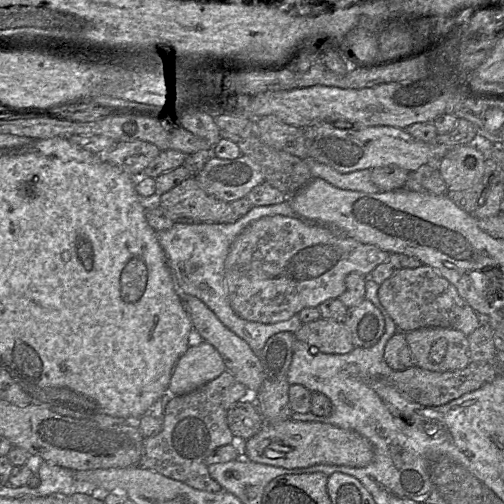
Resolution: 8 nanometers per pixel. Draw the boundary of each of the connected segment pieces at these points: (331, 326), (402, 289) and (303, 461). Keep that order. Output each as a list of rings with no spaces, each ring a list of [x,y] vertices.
[[[320,318],[302,324],[293,334],[297,340],[309,345],[312,350],[324,354],[347,354],[355,348],[343,322]]]
[[[432,267],[401,268],[379,287],[378,298],[397,328],[410,332],[421,328],[449,328],[470,335],[483,318],[459,295],[457,289]]]
[[[291,419],[264,423],[257,434],[243,443],[244,458],[261,464],[285,469],[307,468],[314,465],[365,467],[374,458],[371,442],[353,430],[331,424]]]

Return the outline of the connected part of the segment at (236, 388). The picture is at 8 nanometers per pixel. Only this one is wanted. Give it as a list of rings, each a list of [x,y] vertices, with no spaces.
[[[225,370],[217,378],[187,394],[172,396],[164,410],[161,432],[144,438],[143,454],[138,466],[197,490],[221,491],[220,485],[210,477],[204,459],[217,447],[232,443],[227,412],[234,403],[247,399],[249,394],[249,390]]]

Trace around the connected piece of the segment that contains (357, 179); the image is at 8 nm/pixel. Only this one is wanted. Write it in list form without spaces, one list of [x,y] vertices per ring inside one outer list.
[[[307,157],[303,160],[307,163],[312,178],[323,179],[336,188],[368,194],[380,192],[380,188],[373,184],[370,179],[371,170],[340,173],[332,167],[322,164],[313,158]]]

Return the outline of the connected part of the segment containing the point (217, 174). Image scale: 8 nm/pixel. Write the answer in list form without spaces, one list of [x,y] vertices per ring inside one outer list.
[[[244,154],[232,160],[211,155],[202,170],[194,177],[208,195],[228,203],[245,198],[254,187],[265,181],[261,166]]]

